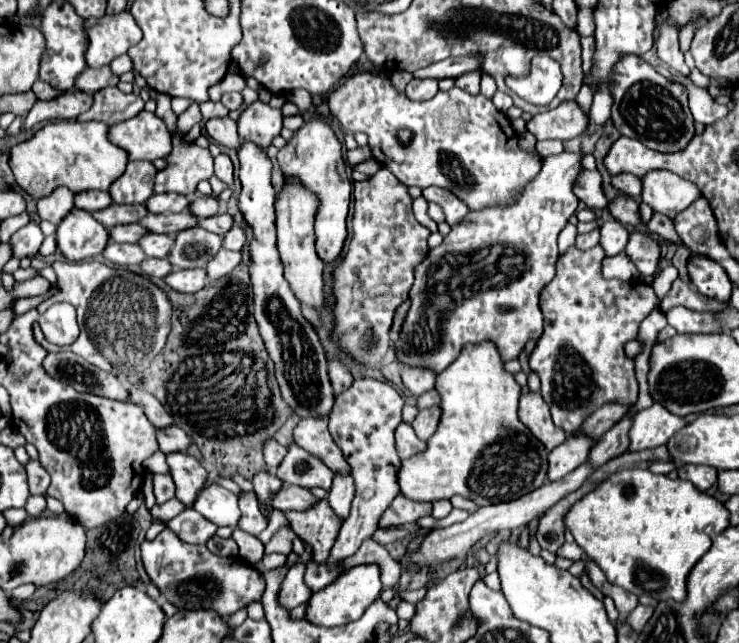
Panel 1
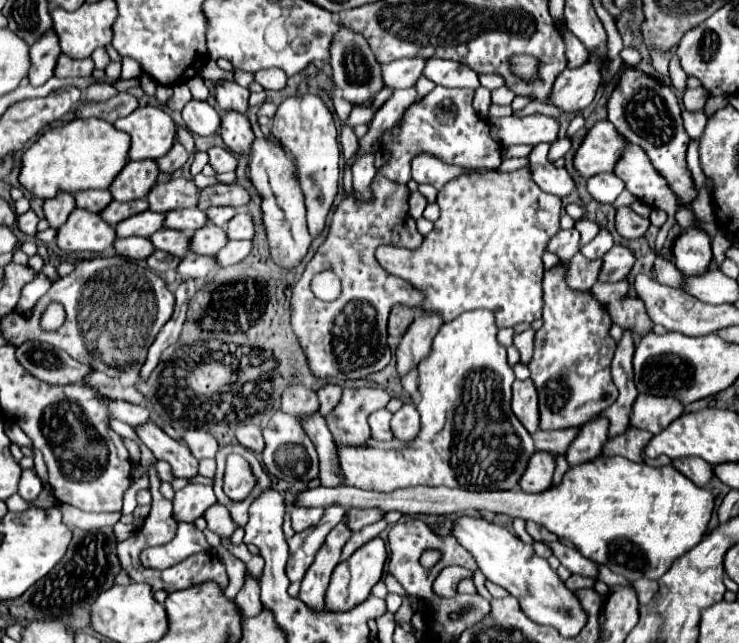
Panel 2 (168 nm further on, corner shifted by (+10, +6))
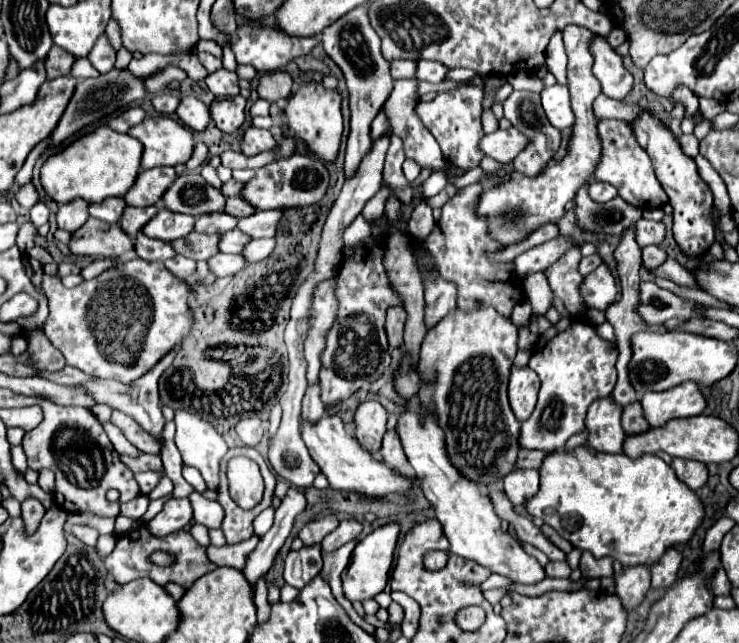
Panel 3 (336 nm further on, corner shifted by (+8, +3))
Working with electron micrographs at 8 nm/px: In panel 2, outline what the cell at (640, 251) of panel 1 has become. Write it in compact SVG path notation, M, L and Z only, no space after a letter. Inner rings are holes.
M614 244L606 254L604 254L604 272L600 274L600 280L622 280L624 276L630 274L632 266L636 262L636 254L624 246L624 244Z

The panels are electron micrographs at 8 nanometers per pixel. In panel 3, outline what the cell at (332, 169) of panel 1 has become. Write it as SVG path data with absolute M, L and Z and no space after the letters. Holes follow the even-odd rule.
M310 81L302 83L294 95L288 99L286 107L286 117L288 117L288 127L290 131L308 145L312 153L322 157L322 161L330 163L334 161L338 147L340 147L340 137L342 137L342 93L340 89L326 89L322 83Z

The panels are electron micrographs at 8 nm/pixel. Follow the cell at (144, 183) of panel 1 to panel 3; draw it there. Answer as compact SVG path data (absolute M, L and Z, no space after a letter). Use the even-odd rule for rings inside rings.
M154 167L138 175L138 183L124 195L126 203L132 207L148 207L162 199L166 189L174 183L176 171L172 167Z

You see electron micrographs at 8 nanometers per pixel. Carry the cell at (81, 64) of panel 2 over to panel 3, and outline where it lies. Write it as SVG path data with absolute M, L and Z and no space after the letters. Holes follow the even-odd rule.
M52 47L50 55L46 55L46 59L44 59L46 77L56 79L58 75L68 75L72 63L74 63L74 55L70 55L58 47Z

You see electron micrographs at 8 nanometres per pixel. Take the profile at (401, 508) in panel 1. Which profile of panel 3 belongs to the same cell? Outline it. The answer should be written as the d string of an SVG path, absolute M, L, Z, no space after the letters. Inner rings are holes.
M346 519L346 521L340 521L338 529L332 531L330 535L326 535L326 539L322 541L322 555L324 553L332 553L336 549L340 549L342 545L346 545L348 541L356 539L362 531L362 523L354 521L354 519Z

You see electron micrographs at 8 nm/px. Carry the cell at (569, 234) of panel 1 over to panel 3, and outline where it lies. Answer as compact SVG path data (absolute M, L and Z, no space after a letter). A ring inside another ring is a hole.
M536 273L536 275L530 275L530 279L524 279L522 289L524 289L524 295L530 299L533 315L545 315L552 307L554 293L550 291L550 285L546 283L544 273Z

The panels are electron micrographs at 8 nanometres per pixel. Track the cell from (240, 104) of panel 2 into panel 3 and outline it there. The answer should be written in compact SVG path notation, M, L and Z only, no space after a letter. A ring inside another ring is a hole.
M218 69L206 77L206 87L216 95L216 97L234 97L240 93L238 87L238 77L234 71L228 69Z

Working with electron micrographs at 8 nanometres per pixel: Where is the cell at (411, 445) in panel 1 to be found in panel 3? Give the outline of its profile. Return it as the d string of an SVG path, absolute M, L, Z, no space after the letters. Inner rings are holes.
M364 401L356 407L354 423L356 423L358 443L366 451L376 453L386 433L386 409L378 401Z

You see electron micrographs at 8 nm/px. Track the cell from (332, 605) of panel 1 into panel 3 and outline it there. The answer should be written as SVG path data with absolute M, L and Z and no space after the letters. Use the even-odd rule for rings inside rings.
M390 521L378 529L374 529L368 537L364 537L352 551L352 559L350 565L346 567L346 571L342 573L342 585L344 585L344 595L354 601L362 601L362 599L372 599L374 595L378 595L380 591L384 591L386 583L388 583L388 571L392 567L392 559L394 559L394 549L398 543L398 535L400 535L400 523Z

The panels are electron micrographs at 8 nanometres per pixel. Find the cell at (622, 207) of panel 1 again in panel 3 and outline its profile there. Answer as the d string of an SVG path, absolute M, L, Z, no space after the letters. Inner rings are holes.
M640 219L636 223L636 239L638 239L638 245L640 247L646 247L646 245L660 245L666 237L666 227L662 221L646 221L646 219Z

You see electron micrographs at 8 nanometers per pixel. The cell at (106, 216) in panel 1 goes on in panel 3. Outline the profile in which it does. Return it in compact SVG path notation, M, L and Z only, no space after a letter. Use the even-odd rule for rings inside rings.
M150 205L150 207L126 207L126 215L122 215L120 219L120 227L130 235L130 237L136 237L144 225L158 213L158 207L156 205Z

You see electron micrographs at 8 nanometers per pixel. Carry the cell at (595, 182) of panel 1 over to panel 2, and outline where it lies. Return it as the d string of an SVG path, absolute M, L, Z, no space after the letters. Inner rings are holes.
M538 144L530 152L528 158L530 158L532 176L544 192L560 196L560 198L570 196L576 190L576 184L566 168L556 168L552 162L548 162L548 158L546 158L548 148L550 148L550 144Z

